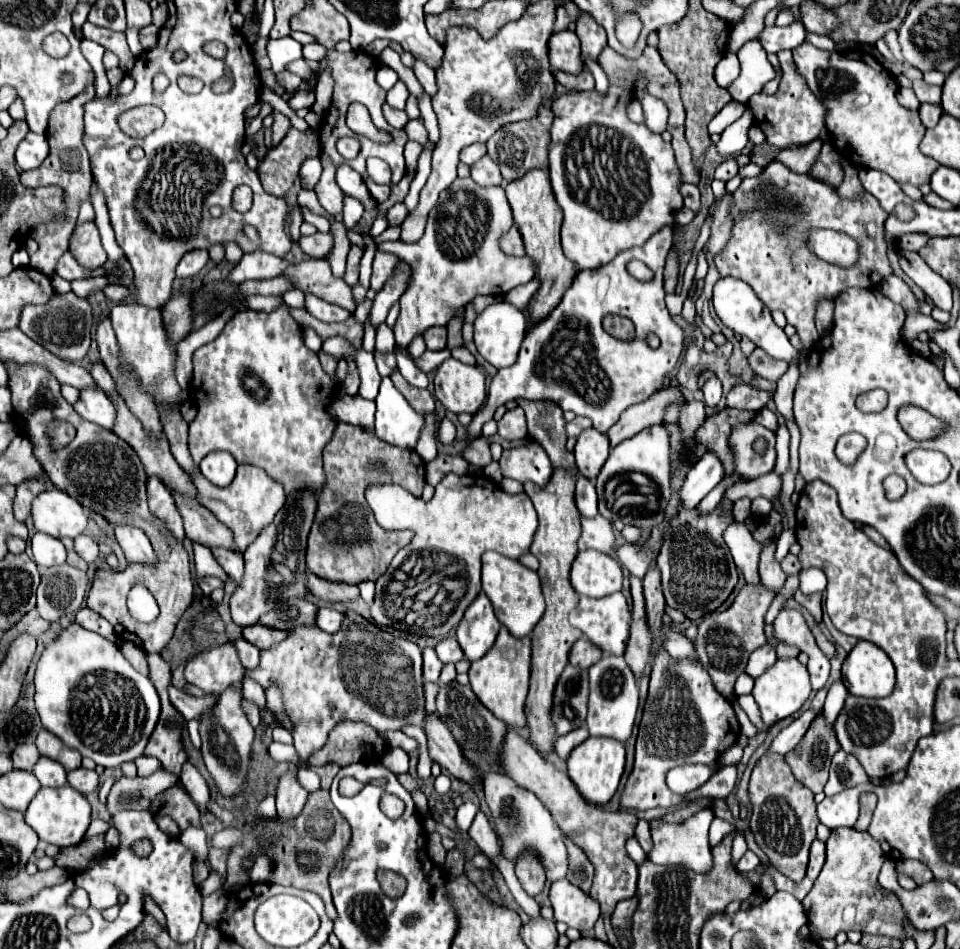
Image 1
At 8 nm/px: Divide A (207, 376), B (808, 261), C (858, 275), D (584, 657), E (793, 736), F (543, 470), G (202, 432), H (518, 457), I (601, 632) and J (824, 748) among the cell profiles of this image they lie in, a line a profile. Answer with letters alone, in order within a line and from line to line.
A G
B C
D
E
F H
I
J

